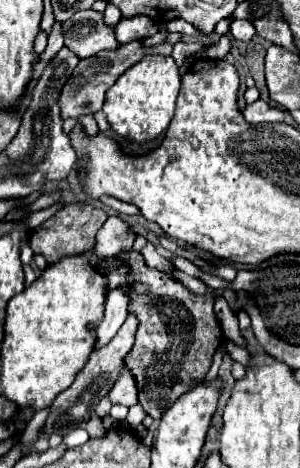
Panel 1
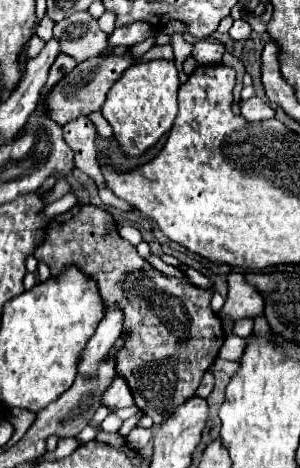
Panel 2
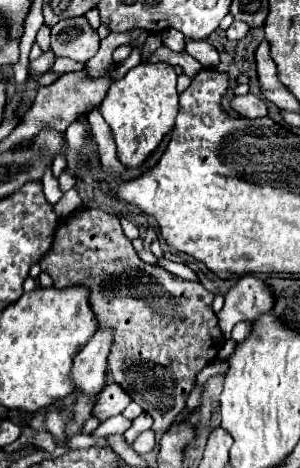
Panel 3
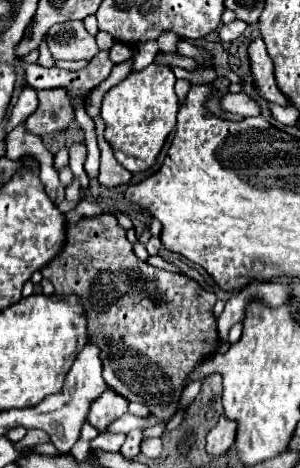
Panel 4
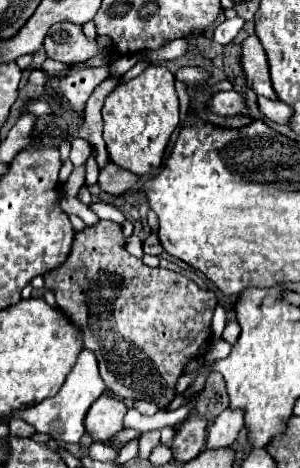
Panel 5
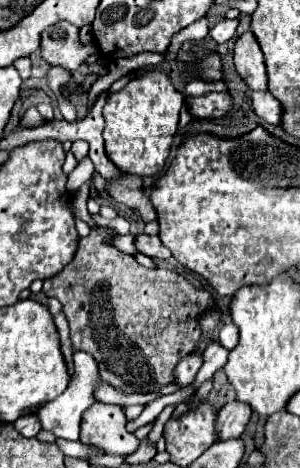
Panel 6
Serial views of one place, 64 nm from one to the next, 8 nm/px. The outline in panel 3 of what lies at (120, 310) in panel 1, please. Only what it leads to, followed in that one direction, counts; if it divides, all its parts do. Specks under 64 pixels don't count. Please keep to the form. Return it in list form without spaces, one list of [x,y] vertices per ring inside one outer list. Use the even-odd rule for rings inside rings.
[[[110,326],[98,328],[96,334],[88,340],[88,344],[76,354],[72,366],[74,386],[86,394],[98,394],[104,388],[106,374],[106,358],[114,340],[114,332]]]

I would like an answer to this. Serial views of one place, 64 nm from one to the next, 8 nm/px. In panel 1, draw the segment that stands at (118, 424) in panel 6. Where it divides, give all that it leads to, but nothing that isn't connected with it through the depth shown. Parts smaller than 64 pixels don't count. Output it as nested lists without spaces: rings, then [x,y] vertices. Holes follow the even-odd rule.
[[[124,370],[120,374],[120,378],[116,380],[116,384],[112,386],[112,390],[108,392],[112,404],[124,404],[124,406],[132,406],[138,404],[138,388],[136,388],[136,378]]]

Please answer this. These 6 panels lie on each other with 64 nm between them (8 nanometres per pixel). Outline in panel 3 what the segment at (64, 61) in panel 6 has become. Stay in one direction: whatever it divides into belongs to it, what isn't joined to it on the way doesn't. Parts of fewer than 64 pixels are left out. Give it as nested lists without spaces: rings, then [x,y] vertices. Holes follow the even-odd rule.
[[[86,16],[66,18],[52,26],[52,50],[76,62],[88,62],[100,48],[98,32],[88,24]]]

